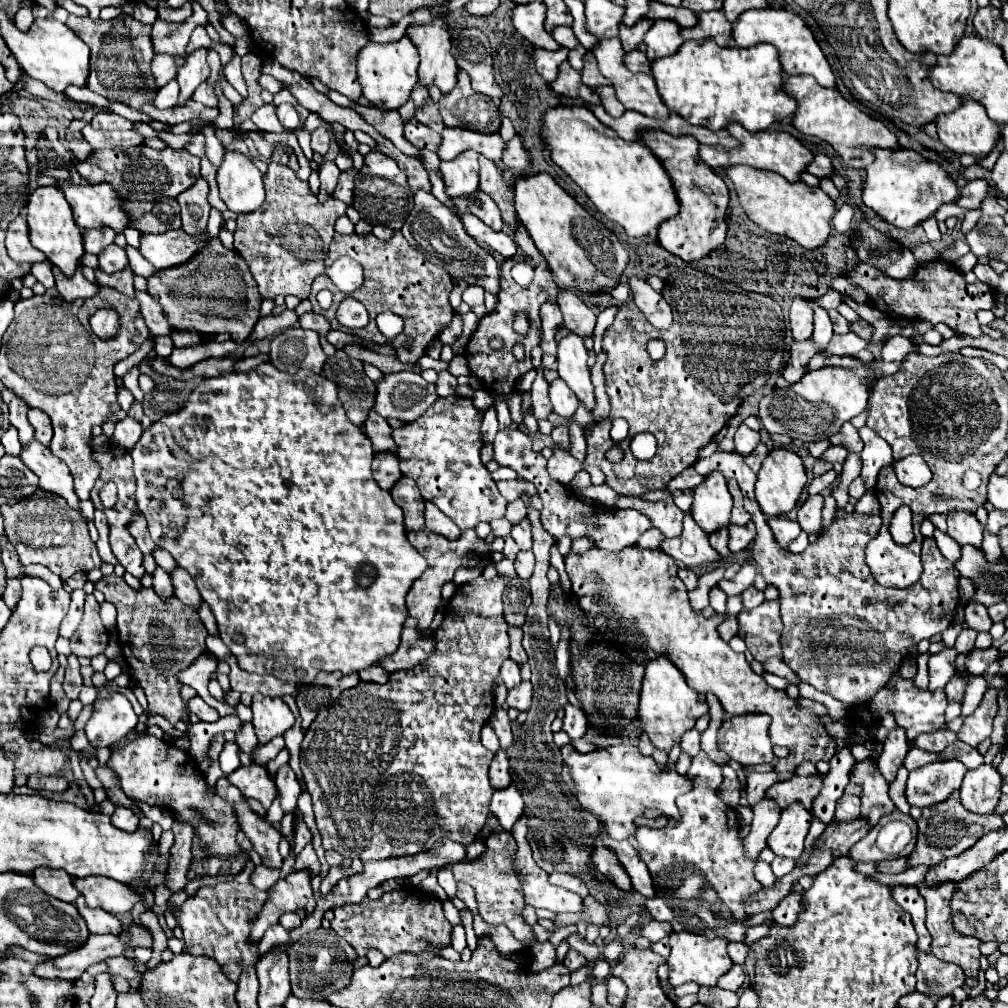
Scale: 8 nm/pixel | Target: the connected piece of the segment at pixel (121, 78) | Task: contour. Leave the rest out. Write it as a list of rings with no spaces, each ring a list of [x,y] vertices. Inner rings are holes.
[[[70,15],[66,25],[92,49],[88,89],[92,89],[94,93],[98,93],[110,101],[124,103],[132,109],[140,109],[160,123],[176,125],[182,121],[192,121],[196,117],[214,121],[214,115],[216,115],[214,109],[210,109],[210,115],[208,115],[208,107],[204,107],[204,105],[190,105],[190,107],[186,105],[186,107],[164,109],[164,111],[158,111],[156,107],[152,107],[152,99],[156,95],[156,85],[154,85],[154,79],[150,77],[150,61],[154,57],[154,49],[150,43],[150,31],[152,31],[150,25],[144,25],[130,17],[118,17],[118,21],[114,19],[114,21],[94,23],[90,17],[80,19],[76,15]],[[194,107],[200,107],[200,111],[198,109],[194,111]]]

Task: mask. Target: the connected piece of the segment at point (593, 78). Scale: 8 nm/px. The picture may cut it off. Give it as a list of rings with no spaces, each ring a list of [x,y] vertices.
[[[588,51],[584,55],[584,69],[580,71],[582,75],[582,83],[588,87],[600,87],[600,85],[608,85],[608,79],[604,79],[604,75],[600,75],[598,67],[596,67],[596,57]]]

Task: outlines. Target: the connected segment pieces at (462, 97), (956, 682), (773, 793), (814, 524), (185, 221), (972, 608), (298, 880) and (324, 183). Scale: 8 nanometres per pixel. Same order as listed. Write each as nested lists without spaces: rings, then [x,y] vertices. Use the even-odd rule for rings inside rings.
[[[458,71],[456,87],[448,95],[442,95],[438,107],[446,127],[464,127],[478,133],[498,133],[500,129],[500,111],[496,103],[472,91],[464,71]]]
[[[952,677],[948,681],[948,685],[944,687],[950,701],[962,701],[964,699],[964,689],[966,689],[966,681],[962,677]]]
[[[794,775],[790,781],[784,783],[774,783],[766,795],[768,799],[776,799],[776,805],[788,807],[788,803],[804,803],[804,807],[812,807],[812,799],[822,787],[822,777],[800,777]]]
[[[812,495],[798,509],[798,525],[808,535],[814,535],[814,533],[822,531],[822,525],[820,525],[820,521],[822,521],[822,515],[820,515],[822,513],[822,503],[824,503],[824,499],[820,495]]]
[[[202,177],[198,179],[192,189],[180,193],[176,201],[180,203],[180,215],[182,215],[182,229],[186,233],[198,235],[204,231],[210,215],[210,203],[208,203],[208,181]]]
[[[968,603],[964,609],[964,621],[974,631],[988,631],[992,627],[992,619],[986,613],[986,607],[980,603]]]
[[[294,871],[286,879],[280,879],[274,883],[274,887],[268,891],[268,903],[260,909],[260,915],[256,915],[252,923],[252,931],[248,935],[248,943],[258,943],[264,935],[264,931],[278,923],[278,917],[288,911],[304,909],[308,899],[312,897],[310,887],[310,873],[308,871]]]
[[[324,161],[320,165],[320,173],[318,175],[320,175],[320,195],[318,195],[318,199],[324,201],[324,199],[328,199],[332,195],[334,187],[338,183],[340,171],[338,171],[338,167],[336,167],[334,161]]]

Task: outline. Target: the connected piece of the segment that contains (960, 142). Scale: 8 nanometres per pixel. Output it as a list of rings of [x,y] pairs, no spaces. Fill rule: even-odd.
[[[962,99],[962,105],[936,119],[940,141],[946,149],[984,159],[1000,141],[1000,125],[992,121],[984,107],[974,99]]]

